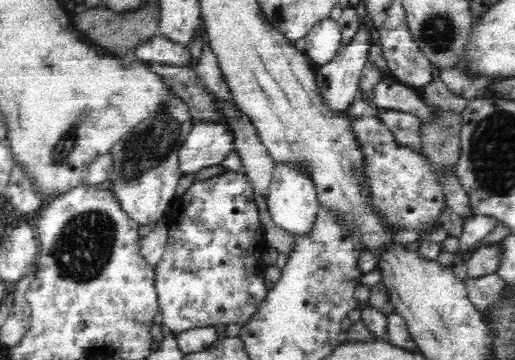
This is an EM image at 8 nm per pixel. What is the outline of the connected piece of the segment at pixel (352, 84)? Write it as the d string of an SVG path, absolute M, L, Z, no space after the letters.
M361 24L352 40L346 46L340 47L336 56L329 63L322 65L315 73L317 93L322 98L323 107L334 118L348 115L355 97L360 94L360 77L363 65L368 58L369 42L371 41L367 29L367 26Z

